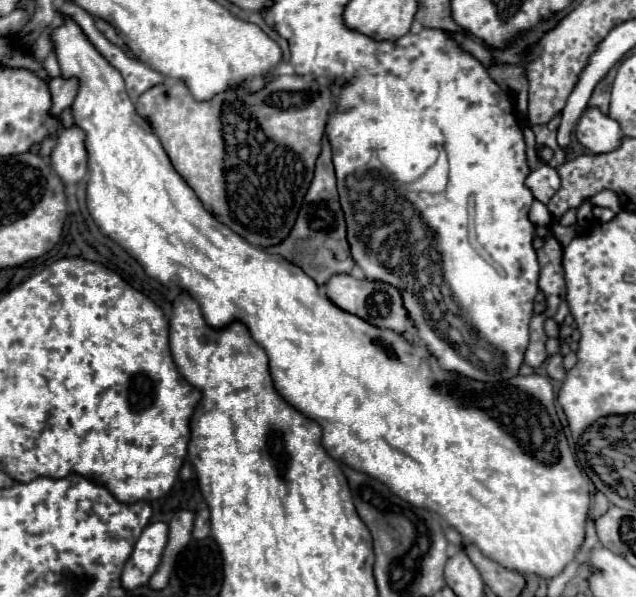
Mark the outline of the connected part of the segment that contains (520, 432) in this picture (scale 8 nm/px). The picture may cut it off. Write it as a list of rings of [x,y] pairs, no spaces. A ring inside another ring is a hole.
[[[63,17],[63,23],[51,31],[49,39],[53,43],[53,49],[55,49],[59,67],[61,67],[61,77],[63,79],[75,77],[79,81],[79,91],[77,91],[77,97],[71,105],[71,113],[73,113],[75,125],[85,133],[85,149],[87,149],[87,157],[89,157],[89,161],[87,161],[87,165],[89,165],[87,209],[89,209],[93,221],[97,223],[97,227],[101,229],[101,233],[111,237],[113,241],[117,241],[145,269],[145,273],[149,277],[157,279],[163,287],[167,287],[167,289],[177,287],[179,291],[191,295],[199,303],[201,309],[205,303],[205,315],[203,317],[205,317],[209,327],[223,329],[235,321],[243,323],[249,329],[251,337],[265,349],[265,353],[269,357],[269,371],[271,371],[271,379],[273,379],[275,389],[279,391],[279,395],[287,403],[291,403],[291,407],[295,407],[299,413],[303,413],[305,417],[309,417],[321,425],[321,429],[323,429],[321,443],[333,459],[337,459],[337,461],[341,461],[341,463],[345,463],[357,471],[363,471],[363,473],[371,475],[373,479],[379,479],[397,497],[411,503],[413,507],[421,507],[421,509],[437,513],[451,527],[455,527],[463,535],[465,541],[473,543],[485,557],[493,559],[501,567],[515,571],[515,573],[523,573],[523,575],[539,575],[543,579],[553,579],[555,575],[559,575],[575,559],[577,551],[583,547],[585,519],[587,519],[589,503],[591,503],[591,481],[581,471],[581,467],[577,465],[577,461],[569,449],[561,421],[555,413],[555,393],[553,393],[553,387],[549,383],[549,377],[535,373],[529,377],[517,375],[517,377],[511,377],[507,381],[497,381],[497,383],[479,383],[479,381],[467,379],[463,375],[443,371],[437,365],[437,359],[423,345],[411,345],[399,333],[389,331],[389,329],[379,329],[379,327],[363,321],[361,317],[339,309],[335,303],[331,303],[327,297],[323,297],[319,293],[317,283],[307,273],[303,273],[301,267],[289,263],[281,255],[271,255],[259,247],[253,247],[243,237],[239,237],[233,229],[219,223],[215,219],[215,215],[211,215],[203,207],[203,203],[197,199],[195,191],[173,169],[173,165],[171,165],[165,149],[161,147],[157,135],[151,131],[151,125],[135,113],[135,105],[131,103],[131,99],[125,91],[125,83],[123,83],[121,73],[113,65],[107,63],[107,59],[91,45],[91,41],[83,33],[83,29],[71,17]]]

